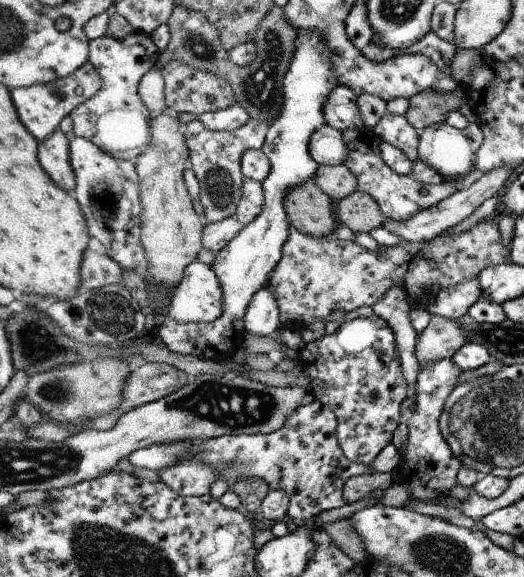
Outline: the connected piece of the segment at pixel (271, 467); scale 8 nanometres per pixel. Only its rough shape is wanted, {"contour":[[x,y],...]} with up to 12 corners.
{"contour":[[314,399],[273,433],[197,442],[159,478],[181,497],[263,479],[304,523],[347,505],[351,477],[391,472],[394,445],[349,461]]}

